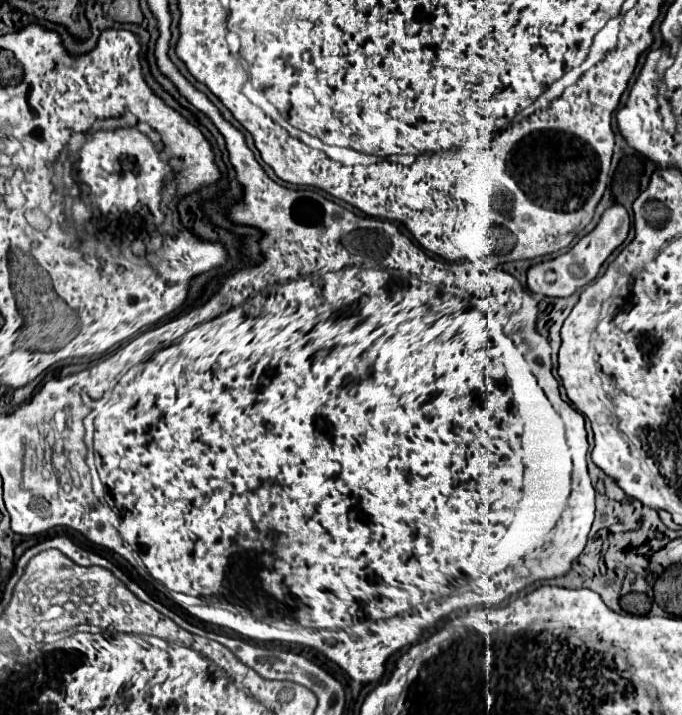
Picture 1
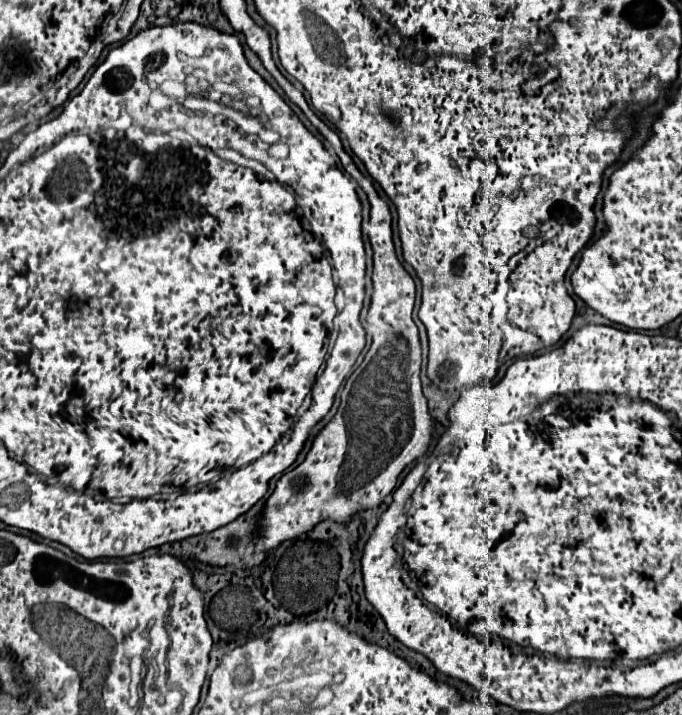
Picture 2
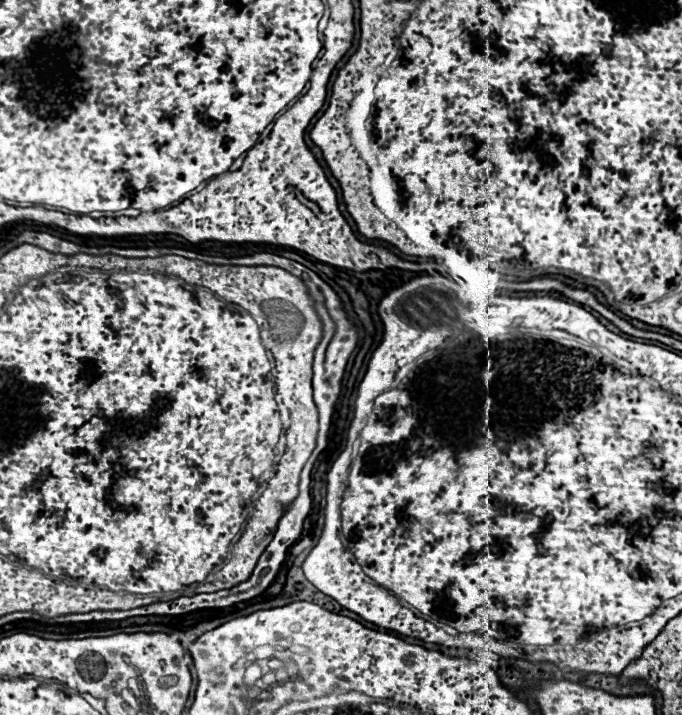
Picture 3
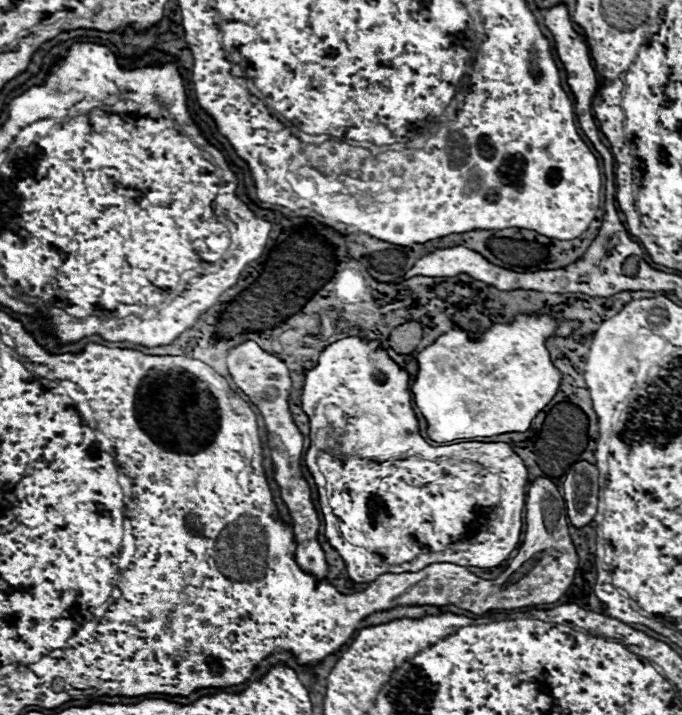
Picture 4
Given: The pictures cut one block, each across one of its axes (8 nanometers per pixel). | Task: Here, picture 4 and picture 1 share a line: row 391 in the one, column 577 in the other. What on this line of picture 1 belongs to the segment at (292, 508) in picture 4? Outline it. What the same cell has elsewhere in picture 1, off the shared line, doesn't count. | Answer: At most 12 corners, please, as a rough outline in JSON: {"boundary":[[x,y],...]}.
{"boundary":[[610,206],[568,252],[528,268],[528,288],[572,296],[626,240],[628,212]]}

